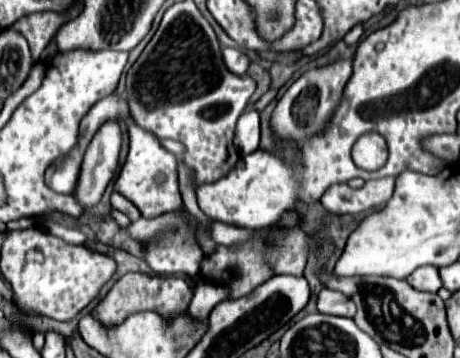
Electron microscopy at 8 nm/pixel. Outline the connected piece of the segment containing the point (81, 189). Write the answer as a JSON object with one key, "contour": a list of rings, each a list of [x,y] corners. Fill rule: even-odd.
{"contour":[[[107,121],[105,125],[99,127],[99,131],[89,143],[79,169],[77,187],[71,193],[83,209],[93,207],[101,199],[107,183],[111,181],[117,169],[119,151],[121,151],[121,127],[117,125],[117,121]]]}

